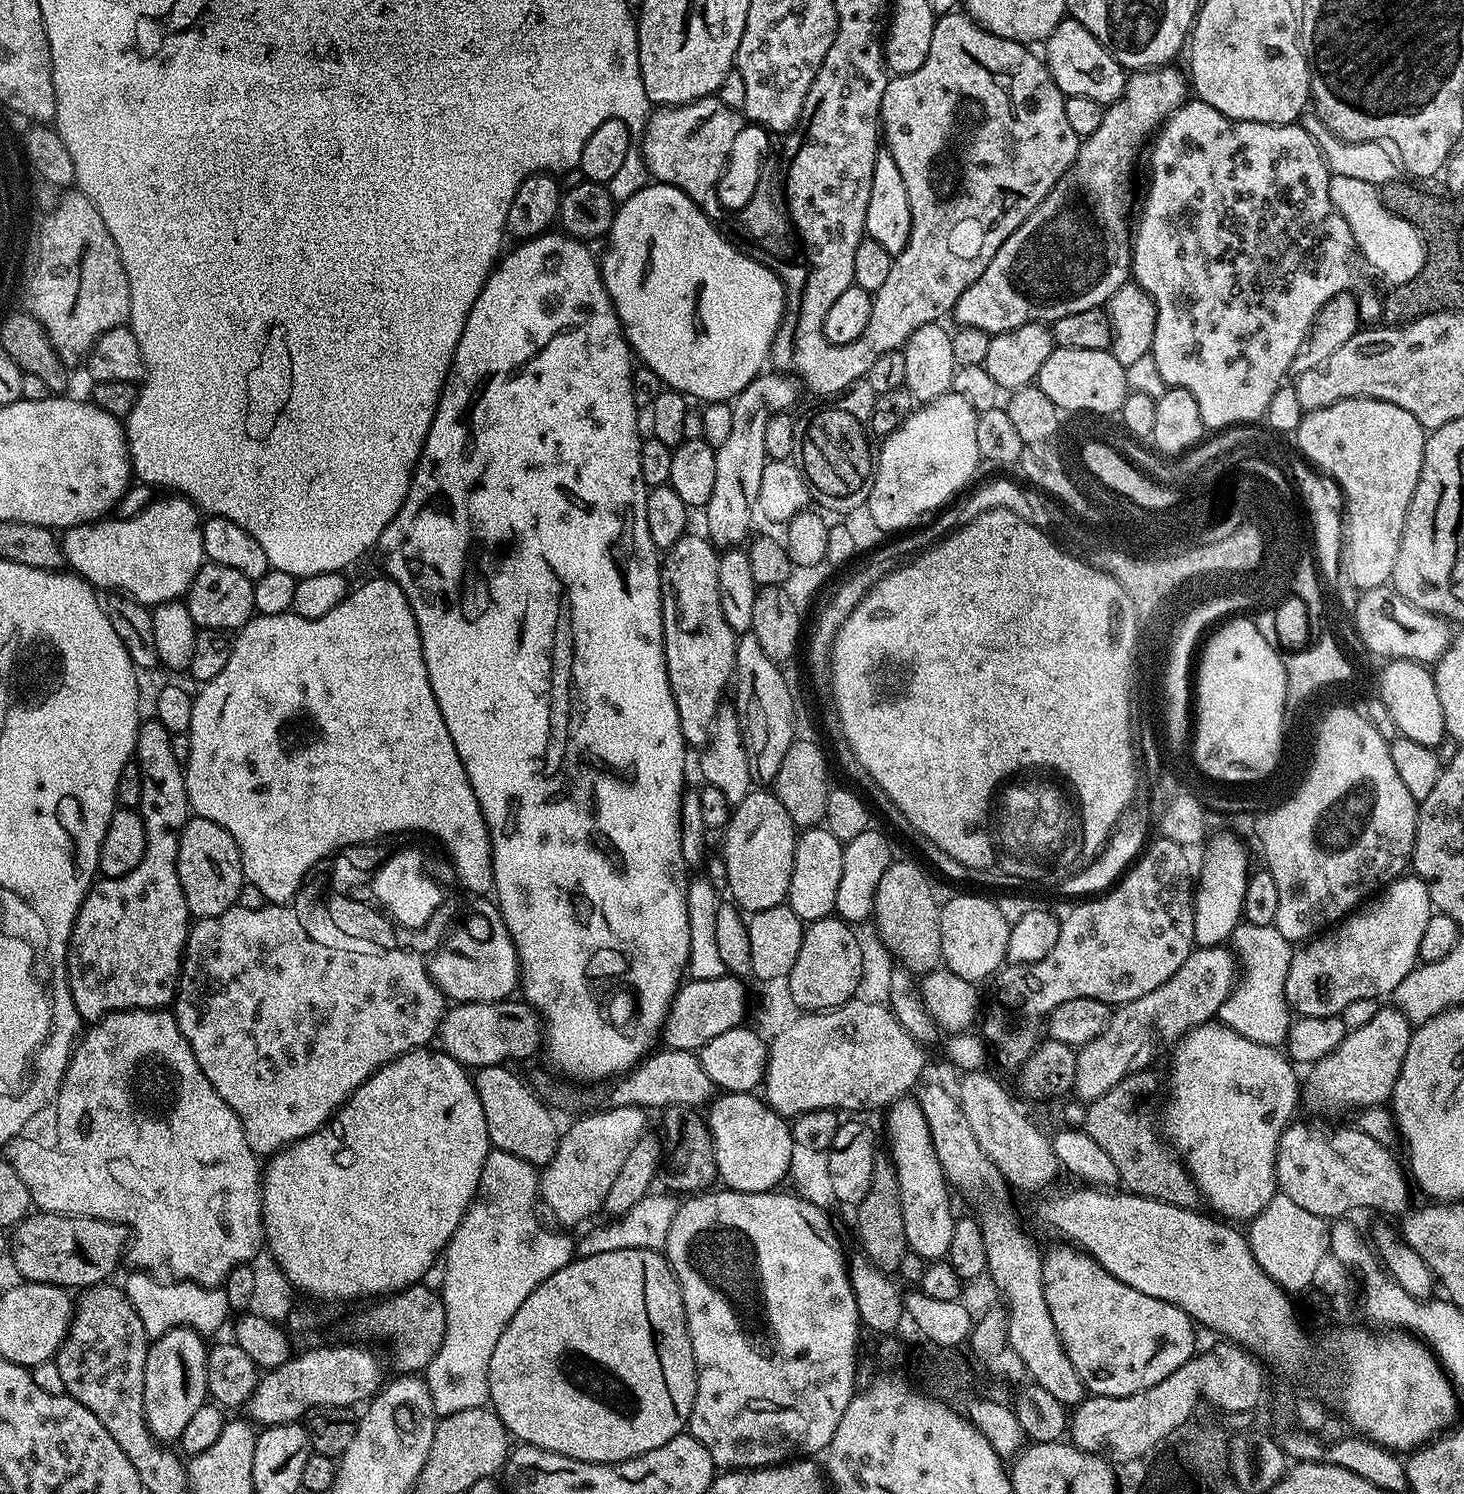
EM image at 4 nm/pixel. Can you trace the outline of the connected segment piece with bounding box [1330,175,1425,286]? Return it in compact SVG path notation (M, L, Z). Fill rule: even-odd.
M1331 175L1330 200L1339 213L1346 218L1359 253L1376 270L1382 272L1389 285L1408 284L1425 265L1423 236L1416 225L1386 210L1377 185L1360 178Z

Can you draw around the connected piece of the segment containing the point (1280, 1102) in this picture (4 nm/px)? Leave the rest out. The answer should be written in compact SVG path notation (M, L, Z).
M1219 1022L1191 1028L1176 1041L1171 1052L1172 1069L1168 1072L1168 1105L1164 1108L1163 1139L1178 1154L1203 1203L1205 1200L1217 1217L1228 1222L1252 1221L1278 1192L1278 1142L1288 1125L1293 1123L1295 1116L1292 1115L1302 1096L1298 1076L1296 1080L1297 1069L1280 1048L1250 1042L1250 1038L1242 1038L1242 1034Z

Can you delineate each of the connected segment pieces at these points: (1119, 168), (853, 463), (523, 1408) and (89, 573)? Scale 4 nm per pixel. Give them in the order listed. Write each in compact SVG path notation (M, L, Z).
M1165 66L1163 68L1136 70L1125 79L1123 94L1114 103L1105 107L1104 117L1101 125L1098 126L1098 130L1094 130L1094 134L1081 139L1076 161L1068 167L1064 177L1054 185L1050 190L1050 194L1046 194L1046 198L1042 198L1042 202L1038 202L1038 206L1032 211L1030 218L1026 218L1022 222L1022 226L1018 226L1018 230L1014 230L1014 234L1010 234L1010 238L1006 238L1006 242L1002 242L1002 246L998 246L998 250L988 257L986 270L982 270L980 277L958 298L954 309L954 317L956 316L957 321L955 323L959 327L977 328L983 332L995 334L997 332L1009 332L1018 326L1026 326L1027 324L1051 322L1064 317L1066 314L1078 314L1078 310L1090 310L1091 308L1107 305L1108 300L1114 294L1114 290L1118 290L1123 284L1129 283L1132 271L1132 232L1130 231L1130 216L1128 220L1128 183L1132 180L1132 171L1136 168L1136 159L1139 156L1141 159L1150 137L1173 112L1178 111L1189 99L1190 84L1185 73L1181 72L1176 69L1176 66Z
M868 379L856 380L846 386L846 390L821 399L813 408L795 417L792 454L808 484L809 497L815 503L817 500L821 509L852 512L855 508L863 509L868 503L876 477L876 456L874 444L872 448L870 425L877 395Z
M650 1249L611 1250L609 1253L595 1254L594 1257L576 1258L572 1263L562 1266L562 1270L550 1274L550 1278L546 1278L546 1282L542 1282L542 1286L538 1286L534 1294L522 1302L522 1306L518 1306L518 1314L514 1314L506 1330L502 1330L502 1338L498 1338L498 1346L494 1346L494 1354L490 1357L488 1399L492 1411L498 1414L509 1433L515 1439L517 1436L520 1444L533 1444L535 1448L591 1464L617 1464L646 1454L670 1442L670 1438L681 1435L692 1413L695 1397L696 1363L690 1346L680 1284L667 1259L659 1251Z
M179 494L165 496L168 496L165 500L153 499L141 512L134 514L134 518L104 518L99 522L63 529L60 545L67 567L97 589L112 588L108 590L127 594L139 604L155 606L180 600L206 560L202 546L202 513L191 500Z

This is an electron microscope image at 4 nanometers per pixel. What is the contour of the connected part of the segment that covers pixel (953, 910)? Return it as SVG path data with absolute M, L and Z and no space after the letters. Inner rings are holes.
M952 896L940 904L943 967L969 982L987 981L1005 967L1010 938L1010 920L984 896Z

